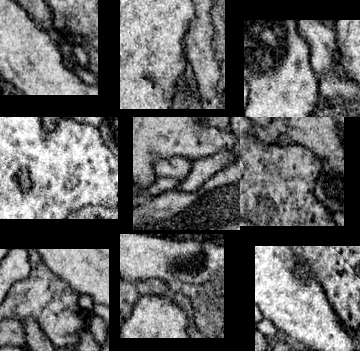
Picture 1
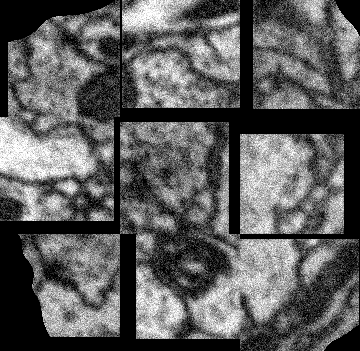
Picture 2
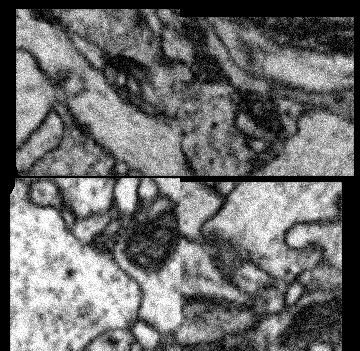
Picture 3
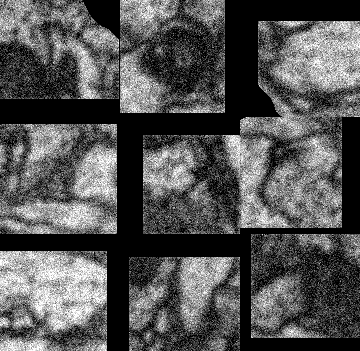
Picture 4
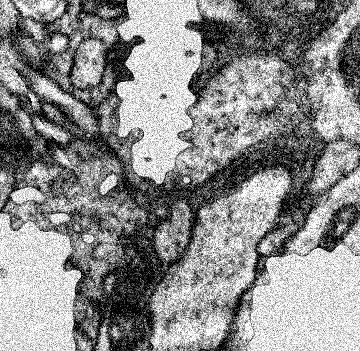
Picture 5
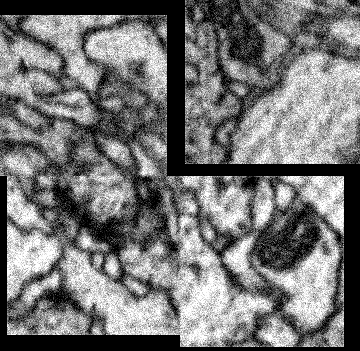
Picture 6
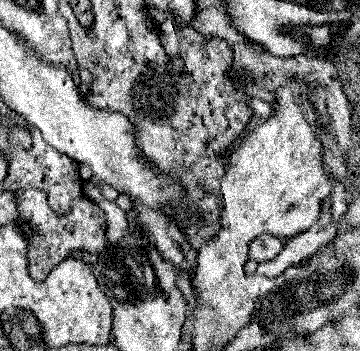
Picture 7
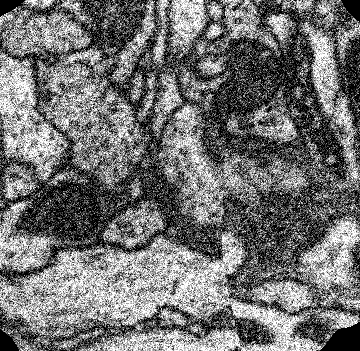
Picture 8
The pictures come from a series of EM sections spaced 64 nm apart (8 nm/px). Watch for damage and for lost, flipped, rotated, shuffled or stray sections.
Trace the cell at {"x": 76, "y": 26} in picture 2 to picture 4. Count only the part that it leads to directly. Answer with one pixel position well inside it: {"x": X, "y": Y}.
{"x": 105, "y": 40}

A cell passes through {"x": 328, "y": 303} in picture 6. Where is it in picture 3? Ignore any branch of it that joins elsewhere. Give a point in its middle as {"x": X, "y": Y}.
{"x": 163, "y": 254}

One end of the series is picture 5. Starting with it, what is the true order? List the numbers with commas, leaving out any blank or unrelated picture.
5, 8, 4, 2, 7, 1, 3, 6

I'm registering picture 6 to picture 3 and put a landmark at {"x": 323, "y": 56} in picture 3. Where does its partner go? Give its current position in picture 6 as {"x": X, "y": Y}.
{"x": 353, "y": 13}

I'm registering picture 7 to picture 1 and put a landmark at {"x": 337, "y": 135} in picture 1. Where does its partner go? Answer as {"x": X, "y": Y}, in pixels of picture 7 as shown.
{"x": 243, "y": 20}

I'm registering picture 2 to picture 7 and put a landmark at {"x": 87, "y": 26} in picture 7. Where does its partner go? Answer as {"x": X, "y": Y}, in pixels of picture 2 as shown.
{"x": 19, "y": 73}

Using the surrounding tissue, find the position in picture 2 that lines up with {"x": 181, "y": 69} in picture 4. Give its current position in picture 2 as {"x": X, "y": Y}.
{"x": 208, "y": 267}

